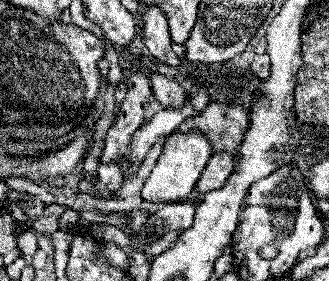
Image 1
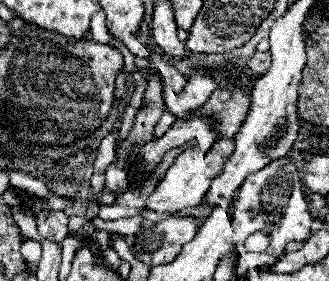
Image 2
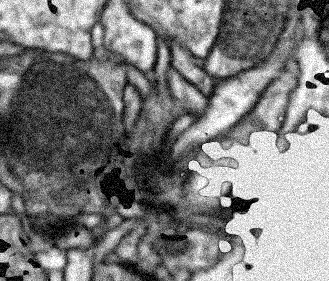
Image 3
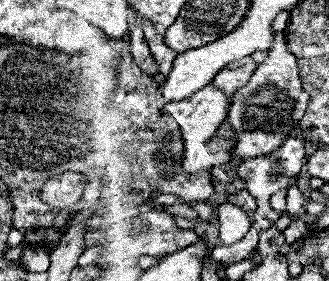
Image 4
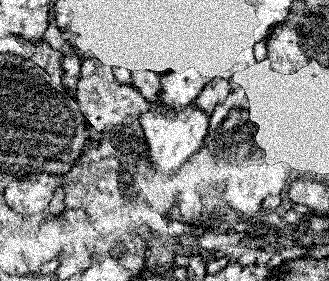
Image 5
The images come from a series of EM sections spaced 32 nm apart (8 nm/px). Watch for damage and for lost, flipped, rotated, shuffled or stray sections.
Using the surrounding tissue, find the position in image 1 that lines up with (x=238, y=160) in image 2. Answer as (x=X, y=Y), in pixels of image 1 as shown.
(x=242, y=169)

